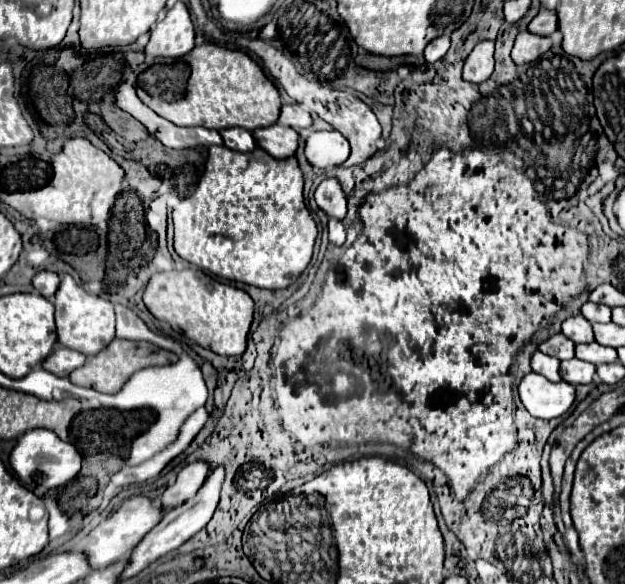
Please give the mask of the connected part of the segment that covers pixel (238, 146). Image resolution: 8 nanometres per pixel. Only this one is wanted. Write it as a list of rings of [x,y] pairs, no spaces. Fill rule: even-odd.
[[[229,127],[225,131],[221,131],[221,137],[225,141],[225,147],[233,149],[233,151],[241,151],[241,153],[249,153],[255,149],[255,139],[251,137],[251,133],[247,129],[241,127]]]

